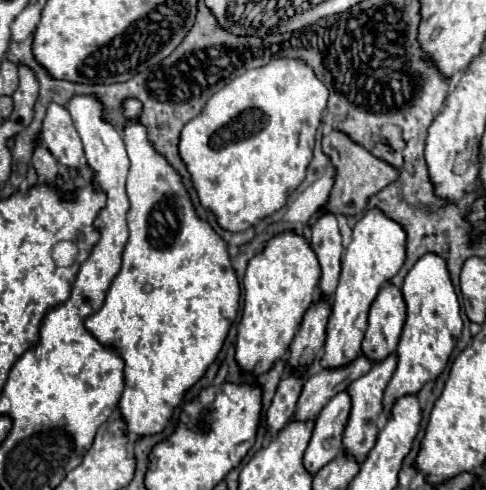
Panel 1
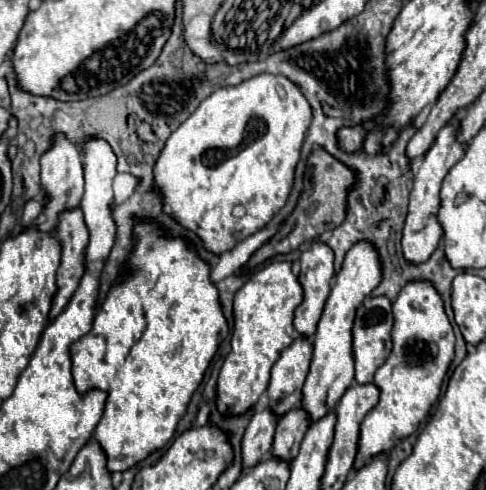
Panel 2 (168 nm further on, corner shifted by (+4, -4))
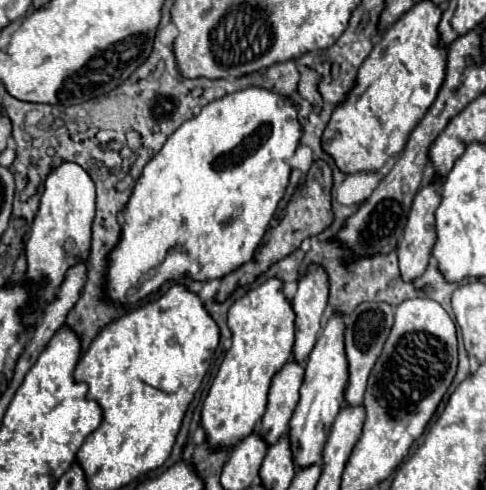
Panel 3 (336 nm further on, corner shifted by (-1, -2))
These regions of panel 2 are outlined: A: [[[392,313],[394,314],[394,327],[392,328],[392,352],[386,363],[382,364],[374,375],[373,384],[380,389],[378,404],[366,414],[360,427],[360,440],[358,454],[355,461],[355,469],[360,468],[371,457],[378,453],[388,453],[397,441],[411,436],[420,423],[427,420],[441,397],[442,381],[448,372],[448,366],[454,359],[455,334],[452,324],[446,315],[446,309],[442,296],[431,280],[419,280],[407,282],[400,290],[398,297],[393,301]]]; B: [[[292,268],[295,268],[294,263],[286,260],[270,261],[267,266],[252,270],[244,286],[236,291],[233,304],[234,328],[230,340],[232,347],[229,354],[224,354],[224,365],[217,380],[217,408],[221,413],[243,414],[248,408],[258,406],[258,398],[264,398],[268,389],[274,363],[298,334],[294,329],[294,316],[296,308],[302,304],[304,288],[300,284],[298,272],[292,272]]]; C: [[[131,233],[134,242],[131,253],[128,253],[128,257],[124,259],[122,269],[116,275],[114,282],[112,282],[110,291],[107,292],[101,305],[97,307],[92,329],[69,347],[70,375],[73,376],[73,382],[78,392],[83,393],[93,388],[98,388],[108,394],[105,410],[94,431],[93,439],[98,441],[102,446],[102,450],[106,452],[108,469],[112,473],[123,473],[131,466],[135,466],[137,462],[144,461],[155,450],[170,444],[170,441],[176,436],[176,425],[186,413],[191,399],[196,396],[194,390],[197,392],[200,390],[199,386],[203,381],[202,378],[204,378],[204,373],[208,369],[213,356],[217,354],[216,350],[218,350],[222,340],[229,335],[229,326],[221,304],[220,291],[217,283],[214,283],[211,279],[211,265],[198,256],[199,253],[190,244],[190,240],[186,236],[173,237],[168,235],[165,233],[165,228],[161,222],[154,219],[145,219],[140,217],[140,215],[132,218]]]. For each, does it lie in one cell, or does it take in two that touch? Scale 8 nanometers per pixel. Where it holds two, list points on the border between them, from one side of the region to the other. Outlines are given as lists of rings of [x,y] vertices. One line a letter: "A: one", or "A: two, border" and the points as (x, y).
A: one
B: one
C: one

